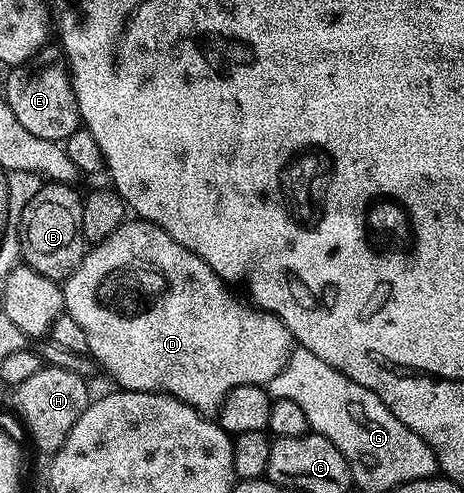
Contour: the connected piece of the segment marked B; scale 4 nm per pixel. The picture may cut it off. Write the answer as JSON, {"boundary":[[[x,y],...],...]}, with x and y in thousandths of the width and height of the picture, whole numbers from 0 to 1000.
{"boundary":[[[127,369],[97,371],[41,440],[54,491],[45,505],[52,531],[84,556],[123,572],[142,568],[159,554],[188,507],[175,469],[177,402],[159,383]]]}

